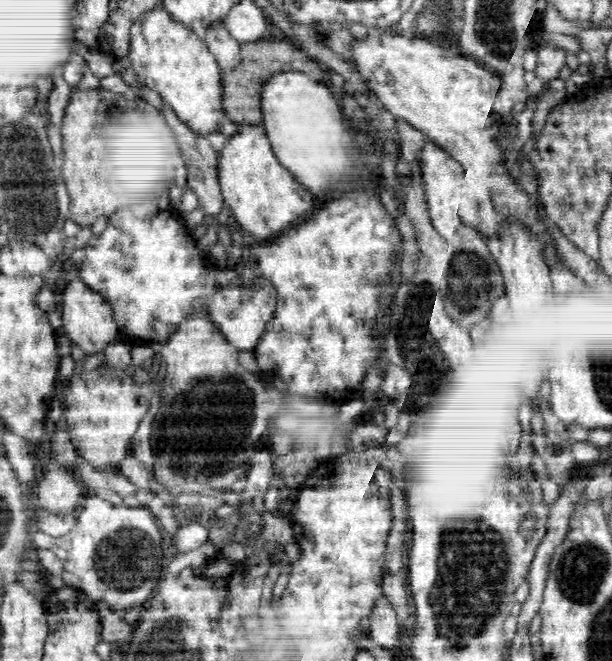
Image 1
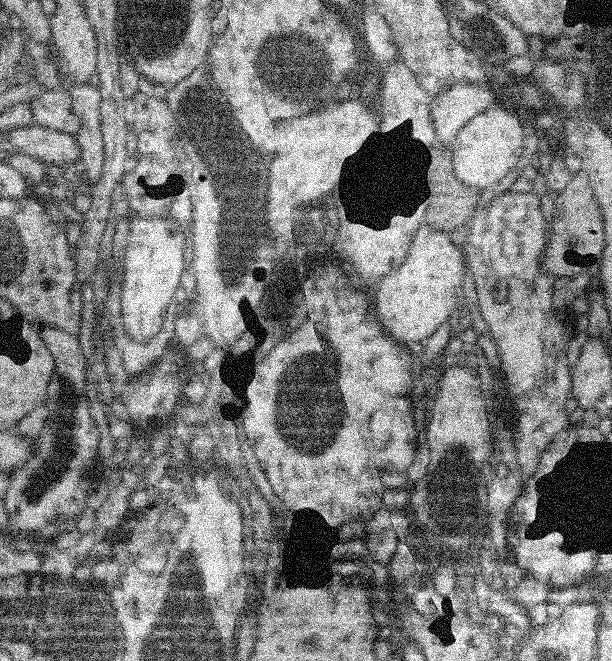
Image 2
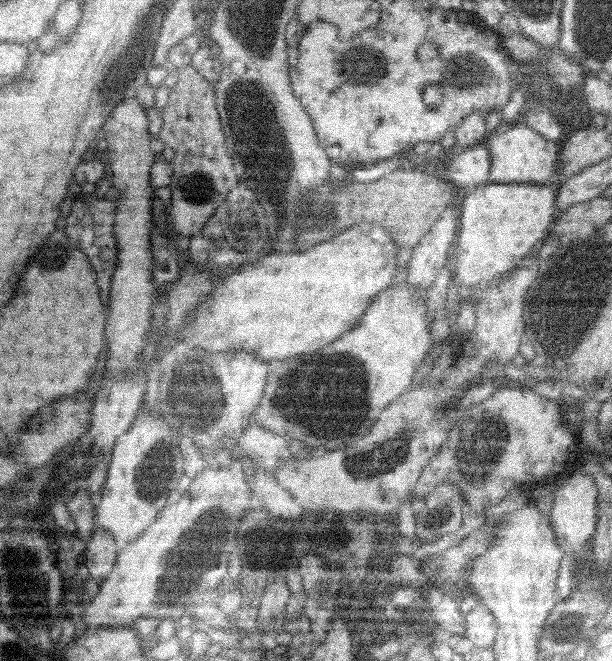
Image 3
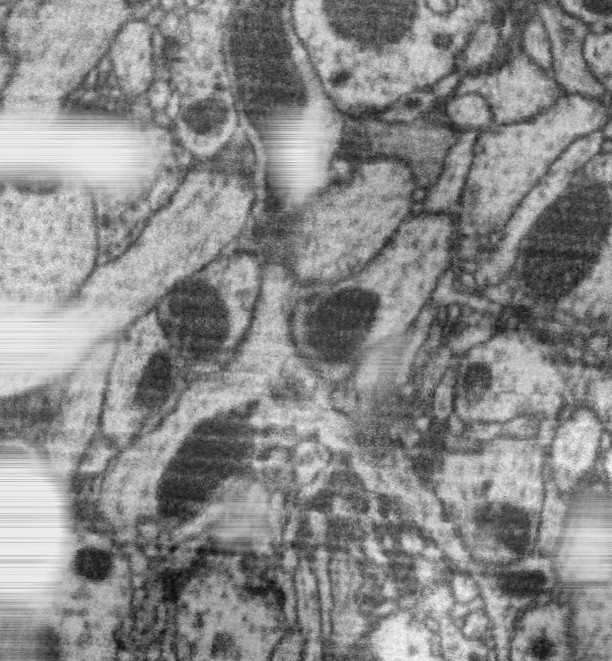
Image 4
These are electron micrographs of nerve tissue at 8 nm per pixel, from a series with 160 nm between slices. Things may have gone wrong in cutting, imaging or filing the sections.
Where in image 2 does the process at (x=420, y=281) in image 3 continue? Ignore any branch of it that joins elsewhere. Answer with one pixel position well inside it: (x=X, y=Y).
(x=452, y=109)

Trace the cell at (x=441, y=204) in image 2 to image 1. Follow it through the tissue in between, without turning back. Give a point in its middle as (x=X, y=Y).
(x=261, y=60)

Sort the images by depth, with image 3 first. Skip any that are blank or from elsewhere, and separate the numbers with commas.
3, 4, 1, 2

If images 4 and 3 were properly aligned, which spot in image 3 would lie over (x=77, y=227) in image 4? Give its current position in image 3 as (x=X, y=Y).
(x=79, y=305)

